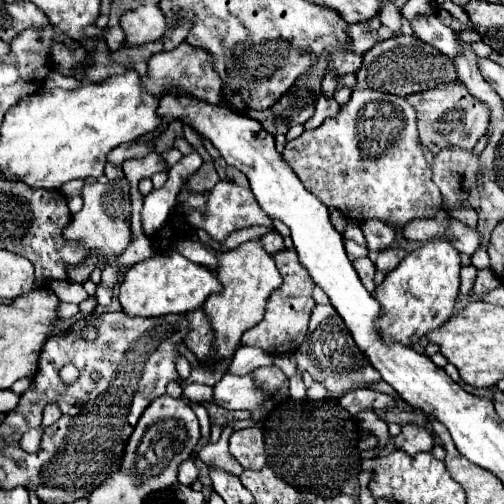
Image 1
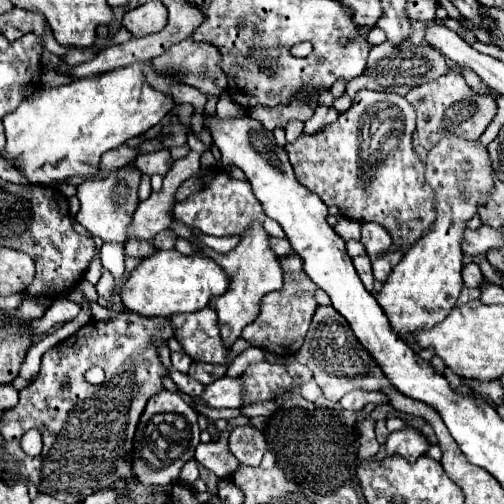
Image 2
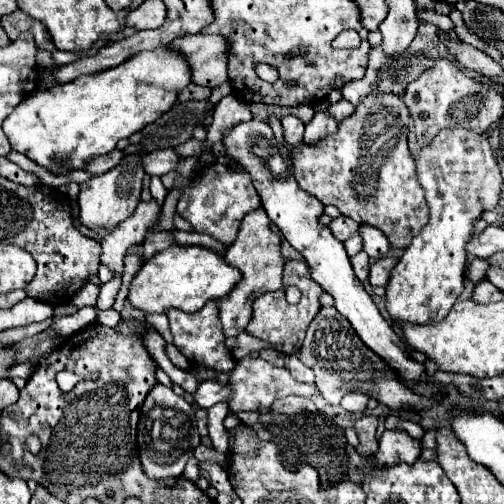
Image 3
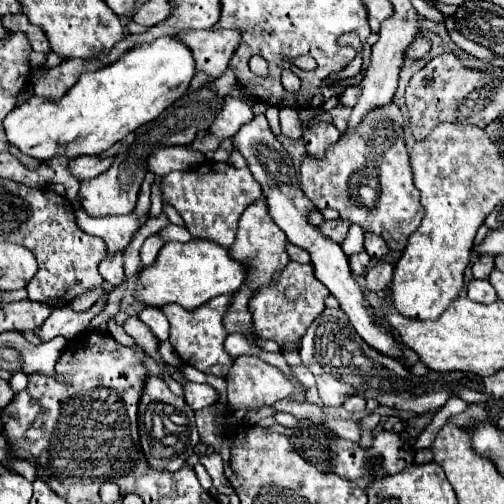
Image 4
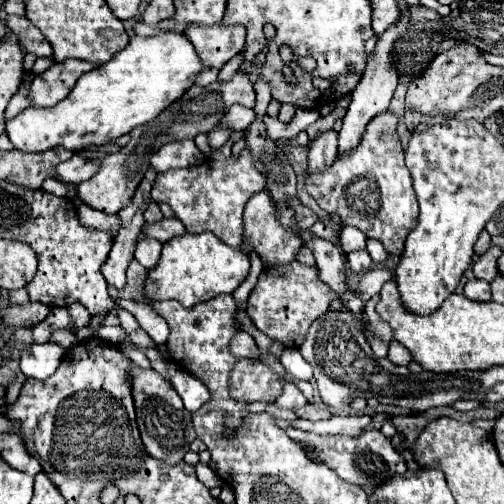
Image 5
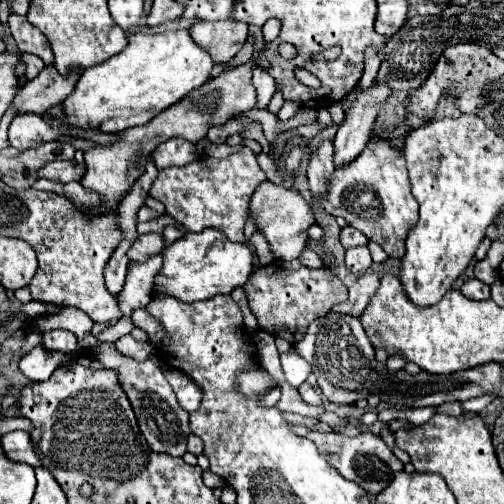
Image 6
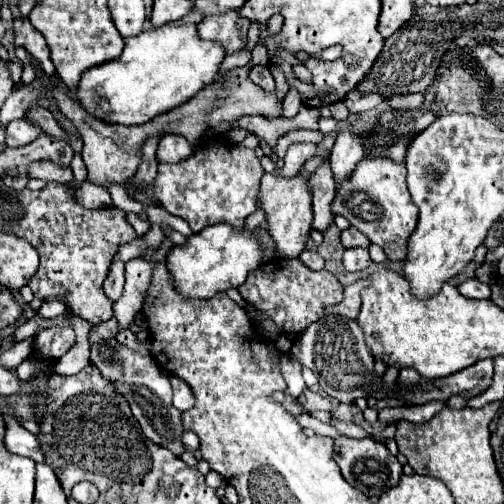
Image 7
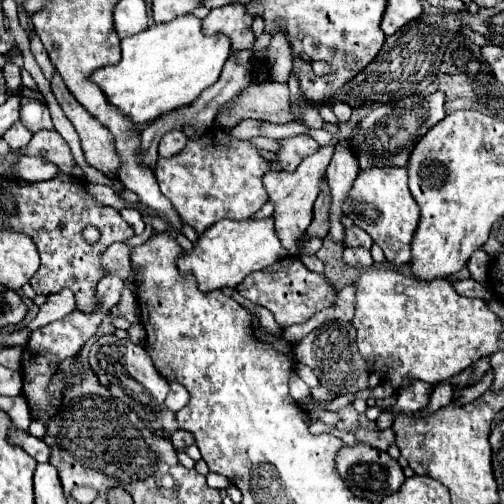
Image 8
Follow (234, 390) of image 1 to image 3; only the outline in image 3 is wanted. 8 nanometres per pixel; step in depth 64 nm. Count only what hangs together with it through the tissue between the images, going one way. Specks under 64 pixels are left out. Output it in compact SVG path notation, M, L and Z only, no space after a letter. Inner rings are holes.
M218 380L202 382L200 388L192 394L192 398L200 408L212 408L218 402L228 402L230 396L232 396L232 388L228 388L228 384L222 384Z

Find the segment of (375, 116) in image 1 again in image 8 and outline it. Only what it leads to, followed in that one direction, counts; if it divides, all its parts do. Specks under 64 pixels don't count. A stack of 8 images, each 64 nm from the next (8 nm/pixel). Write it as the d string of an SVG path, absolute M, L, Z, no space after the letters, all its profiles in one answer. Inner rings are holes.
M376 166L358 172L356 184L352 184L352 192L348 194L348 200L344 200L344 216L352 218L358 228L368 232L374 244L380 244L388 262L396 266L410 262L410 242L414 230L418 228L420 210L408 190L406 168Z

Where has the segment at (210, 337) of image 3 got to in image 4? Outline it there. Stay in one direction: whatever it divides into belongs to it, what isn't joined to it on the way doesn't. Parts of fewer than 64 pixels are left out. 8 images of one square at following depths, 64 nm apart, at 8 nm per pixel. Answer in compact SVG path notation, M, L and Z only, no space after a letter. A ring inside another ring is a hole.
M216 296L194 312L184 310L178 304L166 304L162 308L166 318L170 320L170 344L180 354L180 358L186 364L202 370L204 374L214 374L214 376L222 376L222 378L228 374L228 370L234 362L224 350L224 340L228 334L222 324L222 316L226 314L228 304L230 304L230 296Z

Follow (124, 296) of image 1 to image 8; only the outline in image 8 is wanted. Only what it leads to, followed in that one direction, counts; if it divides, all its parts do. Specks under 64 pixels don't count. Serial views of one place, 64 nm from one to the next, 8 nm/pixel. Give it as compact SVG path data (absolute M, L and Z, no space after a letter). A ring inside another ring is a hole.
M220 220L214 226L210 226L204 234L198 236L194 242L194 248L190 252L182 252L178 258L178 270L182 276L194 276L198 290L212 292L220 290L224 286L236 288L244 276L250 272L262 270L278 262L280 258L288 256L288 252L282 248L276 232L274 232L274 220Z

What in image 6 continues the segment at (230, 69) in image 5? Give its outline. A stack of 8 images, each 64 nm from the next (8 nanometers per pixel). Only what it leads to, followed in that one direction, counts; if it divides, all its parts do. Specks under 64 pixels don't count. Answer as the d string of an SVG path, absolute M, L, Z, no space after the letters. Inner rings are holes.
M248 38L248 40L246 40L246 44L242 46L242 50L240 50L232 60L230 60L230 64L226 66L226 70L236 68L236 66L242 66L242 64L244 64L244 62L248 62L250 58L252 58L252 40Z

